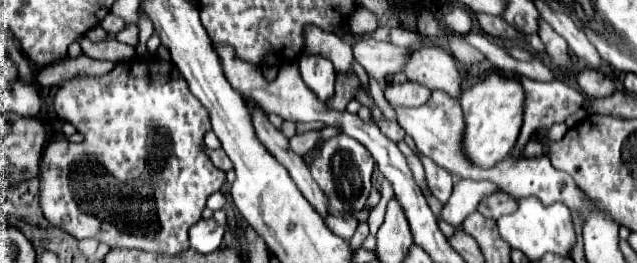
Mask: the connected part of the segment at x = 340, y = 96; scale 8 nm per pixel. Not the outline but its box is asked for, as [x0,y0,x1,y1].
[327,74,359,110]

